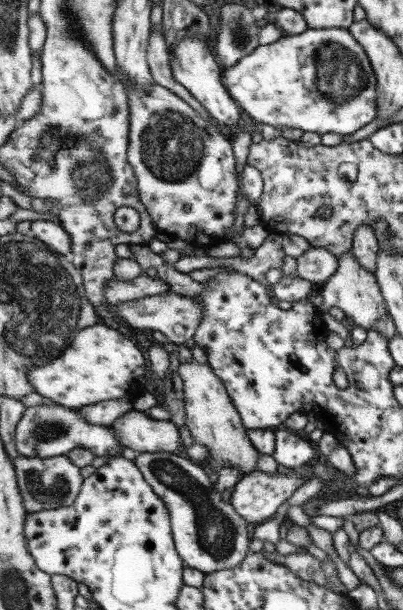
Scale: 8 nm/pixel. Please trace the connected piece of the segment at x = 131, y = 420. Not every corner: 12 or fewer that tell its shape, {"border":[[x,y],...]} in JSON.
{"border":[[131,410],[112,423],[123,446],[180,453],[172,420]]}

